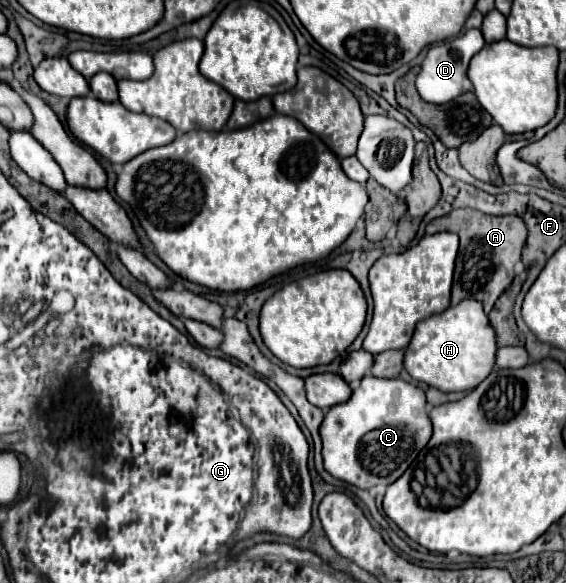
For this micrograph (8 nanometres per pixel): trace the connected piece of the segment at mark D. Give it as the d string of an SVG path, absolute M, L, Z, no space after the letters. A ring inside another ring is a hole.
M469 29L463 35L457 35L453 39L447 39L443 43L431 47L427 51L427 57L421 63L419 75L415 77L415 89L421 95L421 99L427 103L441 105L441 103L447 103L447 101L471 91L471 83L467 79L467 65L469 65L471 57L483 49L483 45L485 45L485 41L483 41L481 31Z

